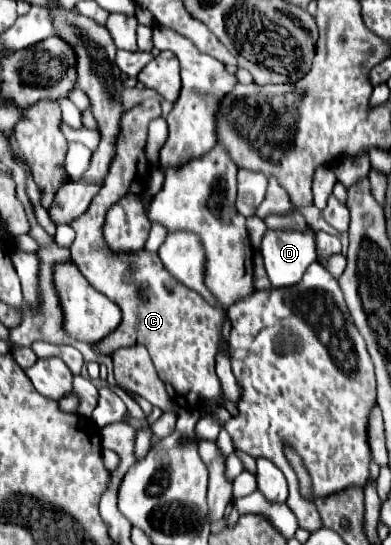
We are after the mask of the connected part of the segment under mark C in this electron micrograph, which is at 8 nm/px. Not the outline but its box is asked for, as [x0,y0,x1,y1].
[69,98,223,408]

